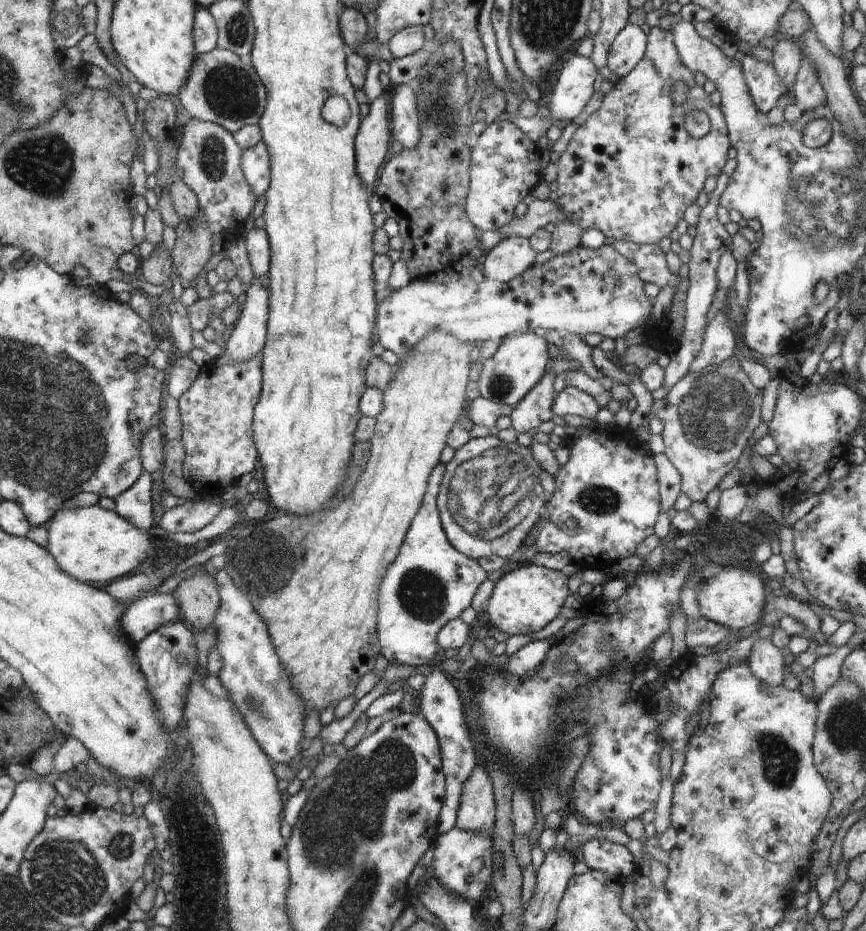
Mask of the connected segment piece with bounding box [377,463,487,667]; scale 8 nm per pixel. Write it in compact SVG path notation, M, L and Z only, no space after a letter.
M439 463L430 474L422 505L408 527L396 560L382 579L378 597L377 635L381 653L390 665L407 667L432 665L439 661L441 649L437 643L440 629L451 620L458 619L465 608L473 602L476 589L487 579L486 573L477 560L458 552L446 538L437 508L437 496L443 480L446 464Z

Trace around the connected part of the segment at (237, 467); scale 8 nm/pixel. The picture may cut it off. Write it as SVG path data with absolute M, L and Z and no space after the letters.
M224 353L222 356L217 359L210 359L200 370L198 377L194 380L191 388L188 388L180 400L178 400L179 410L181 414L181 440L184 448L184 464L182 464L182 476L184 480L192 489L193 492L200 494L202 497L210 495L223 495L224 491L227 488L237 486L240 479L244 474L253 474L254 469L256 468L256 462L258 462L258 450L254 445L253 438L253 413L258 400L260 399L261 387L262 387L262 370L260 366L260 360L262 360L262 354L256 354L252 356L250 360L246 362L236 362L232 360L228 354Z

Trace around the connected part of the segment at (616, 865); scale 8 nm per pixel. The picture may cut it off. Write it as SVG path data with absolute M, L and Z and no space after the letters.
M606 840L589 842L583 846L580 859L590 870L602 871L624 879L635 868L632 854L624 847Z

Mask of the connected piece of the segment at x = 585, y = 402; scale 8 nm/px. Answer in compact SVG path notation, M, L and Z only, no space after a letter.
M567 387L556 396L551 410L556 416L576 415L596 421L595 416L600 408L596 400L591 399L590 394Z

